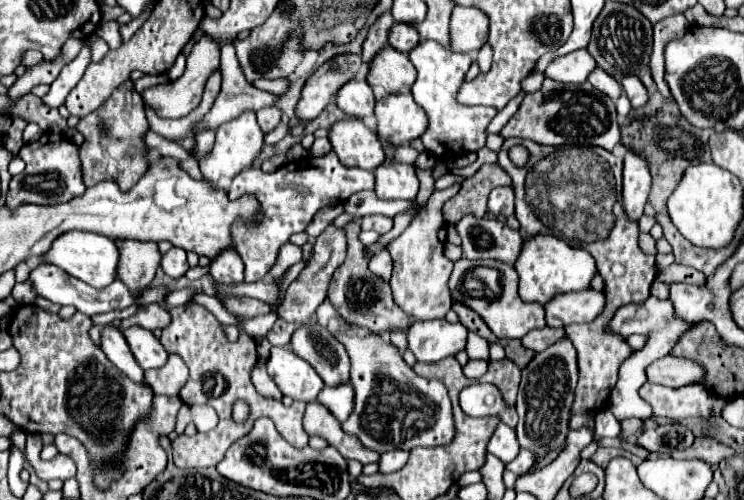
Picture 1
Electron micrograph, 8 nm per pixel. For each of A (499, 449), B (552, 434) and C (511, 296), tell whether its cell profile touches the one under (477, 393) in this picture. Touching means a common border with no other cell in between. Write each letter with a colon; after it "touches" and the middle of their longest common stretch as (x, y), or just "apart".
A: touches (507, 425)
B: touches (517, 417)
C: apart

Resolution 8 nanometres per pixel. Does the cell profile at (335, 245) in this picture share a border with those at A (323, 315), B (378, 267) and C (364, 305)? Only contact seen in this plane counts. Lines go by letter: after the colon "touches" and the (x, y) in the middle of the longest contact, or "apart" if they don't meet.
A: touches (317, 307)
B: apart
C: touches (341, 263)

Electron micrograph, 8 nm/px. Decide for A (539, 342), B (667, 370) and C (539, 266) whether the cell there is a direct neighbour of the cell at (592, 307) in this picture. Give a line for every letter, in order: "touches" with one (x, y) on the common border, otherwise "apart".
A: touches (554, 327)
B: apart
C: touches (565, 292)

